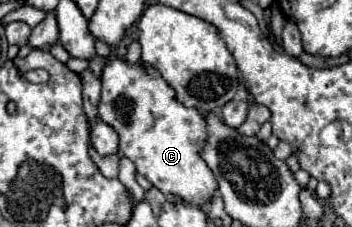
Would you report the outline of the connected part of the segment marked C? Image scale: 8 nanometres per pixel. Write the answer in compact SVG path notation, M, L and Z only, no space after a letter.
M111 57L101 75L101 101L99 101L99 119L111 125L119 135L119 151L131 159L137 167L137 173L147 177L159 191L181 197L187 203L205 205L213 191L217 189L217 181L205 161L199 157L199 149L207 137L205 119L197 109L189 109L177 101L173 89L163 81L163 77L149 65L135 63L129 65L121 57Z

